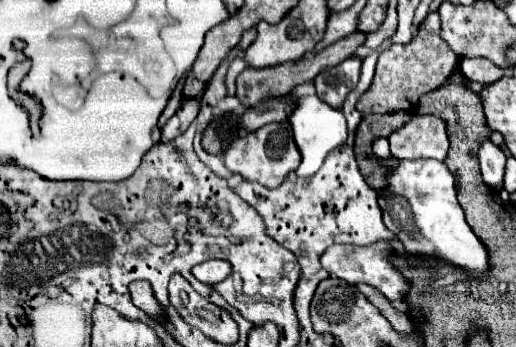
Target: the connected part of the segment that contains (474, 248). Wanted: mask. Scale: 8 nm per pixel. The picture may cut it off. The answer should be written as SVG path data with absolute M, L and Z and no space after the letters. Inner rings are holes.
M413 159L401 161L387 177L389 187L379 197L379 207L383 209L383 221L389 231L393 231L405 245L407 253L441 259L449 265L459 267L471 277L487 275L491 269L489 249L475 235L475 231L465 221L465 213L457 201L455 179L447 165L437 159Z

